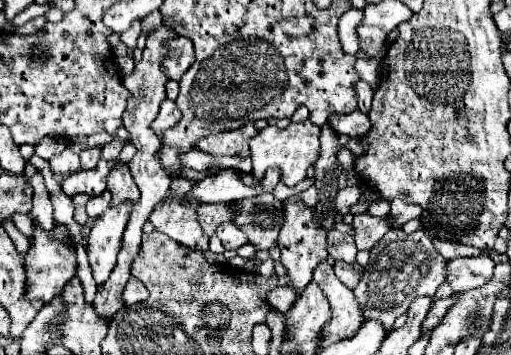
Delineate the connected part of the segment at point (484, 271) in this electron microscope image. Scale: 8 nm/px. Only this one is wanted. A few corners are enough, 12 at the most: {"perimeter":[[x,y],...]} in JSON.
{"perimeter":[[487,255],[449,261],[453,291],[485,285],[495,263]]}

